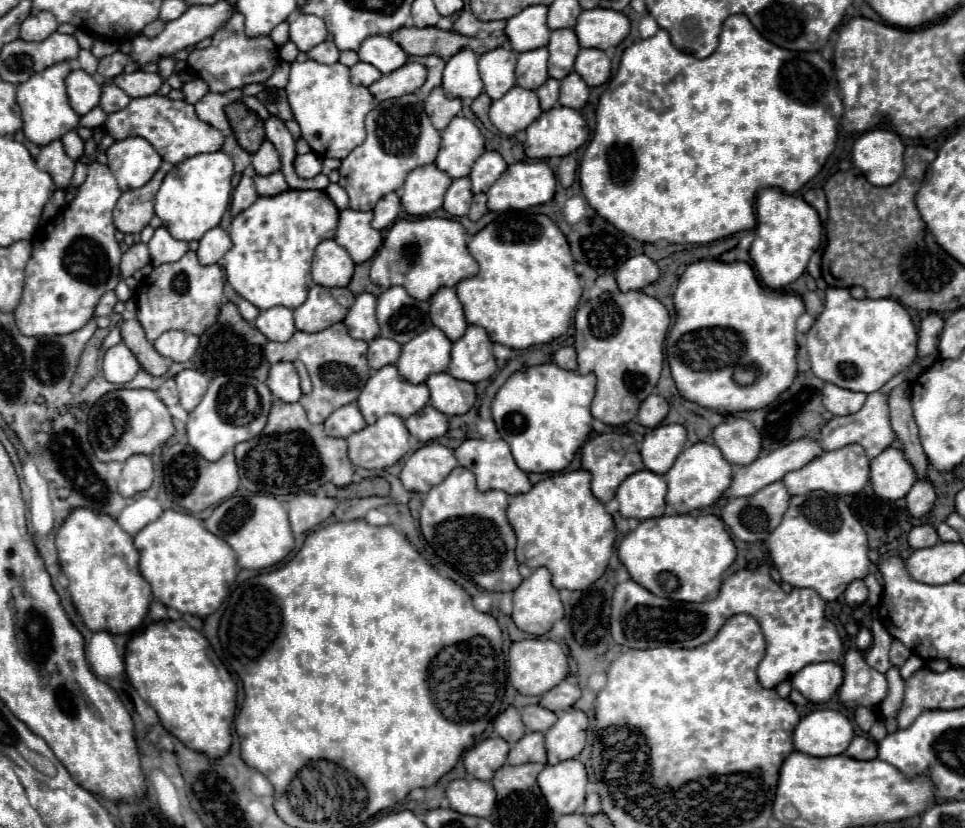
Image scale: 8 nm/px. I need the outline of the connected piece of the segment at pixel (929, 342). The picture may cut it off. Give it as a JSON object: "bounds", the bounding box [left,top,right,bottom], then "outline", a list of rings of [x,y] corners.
{"bounds":[918,313,944,357],"outline":[[[930,313],[920,323],[920,339],[918,339],[918,355],[924,357],[938,349],[940,333],[944,327],[944,319],[938,313]]]}

